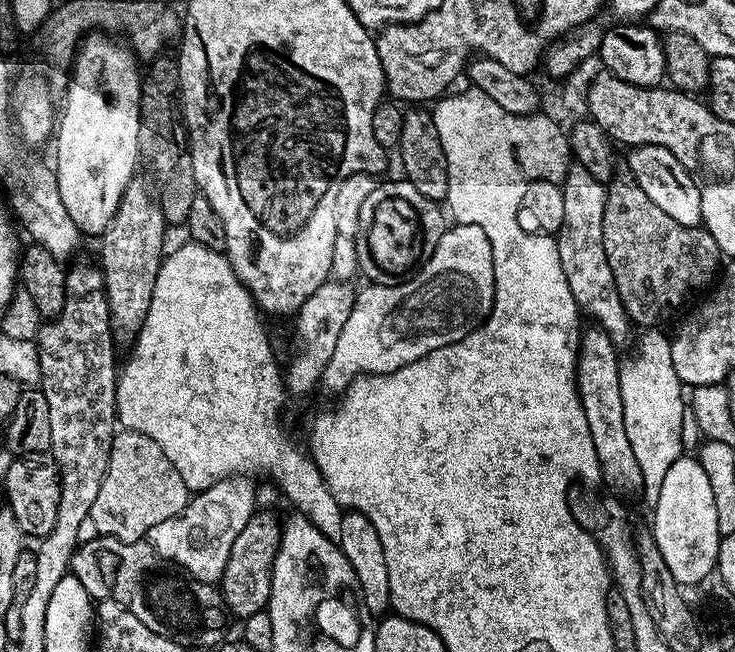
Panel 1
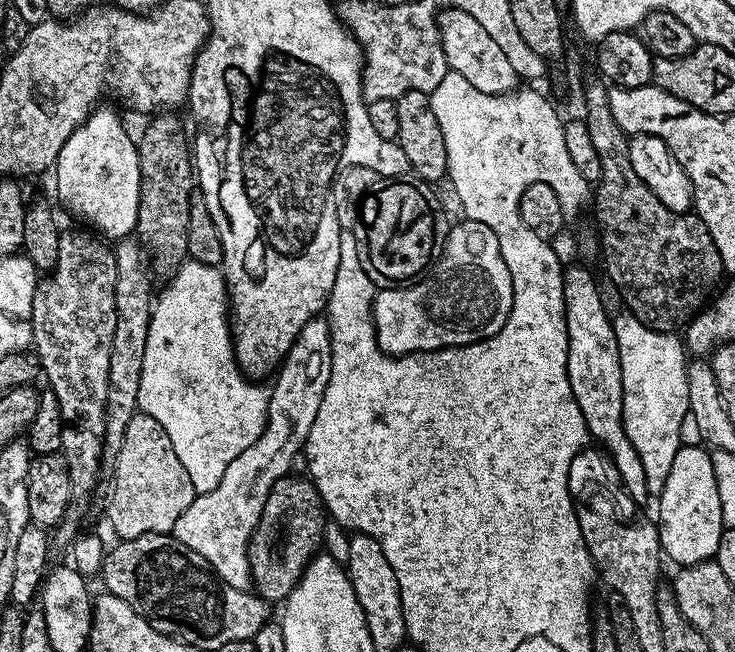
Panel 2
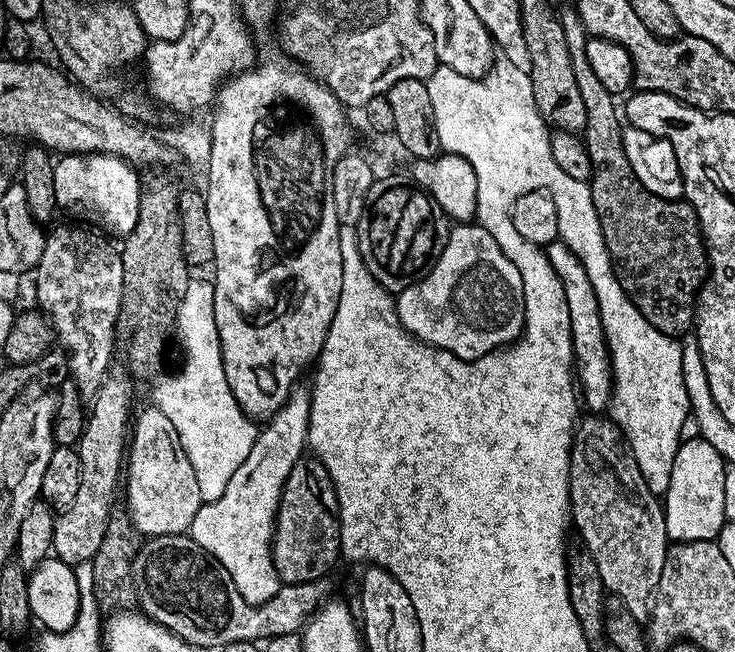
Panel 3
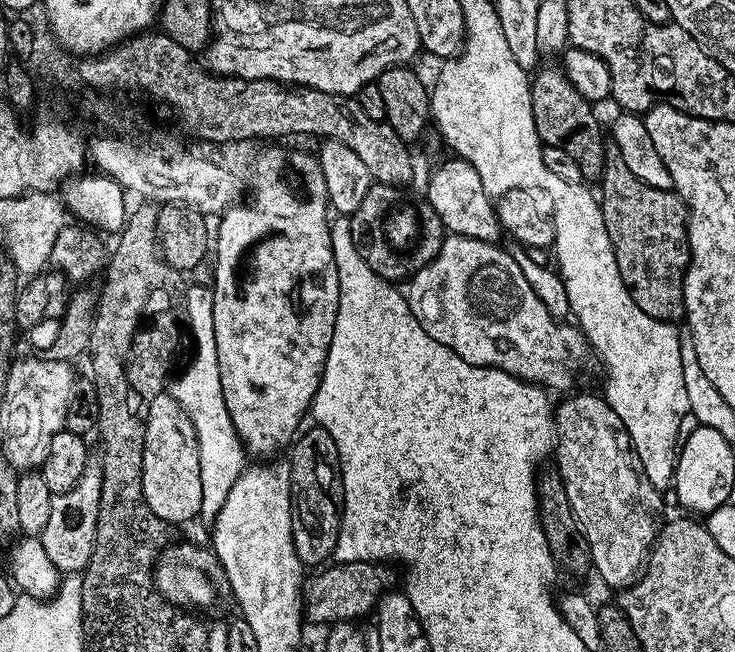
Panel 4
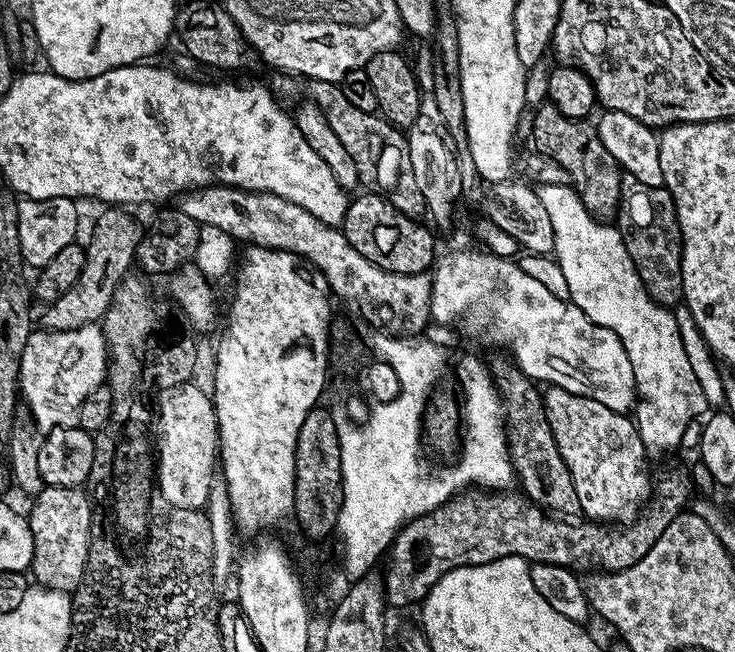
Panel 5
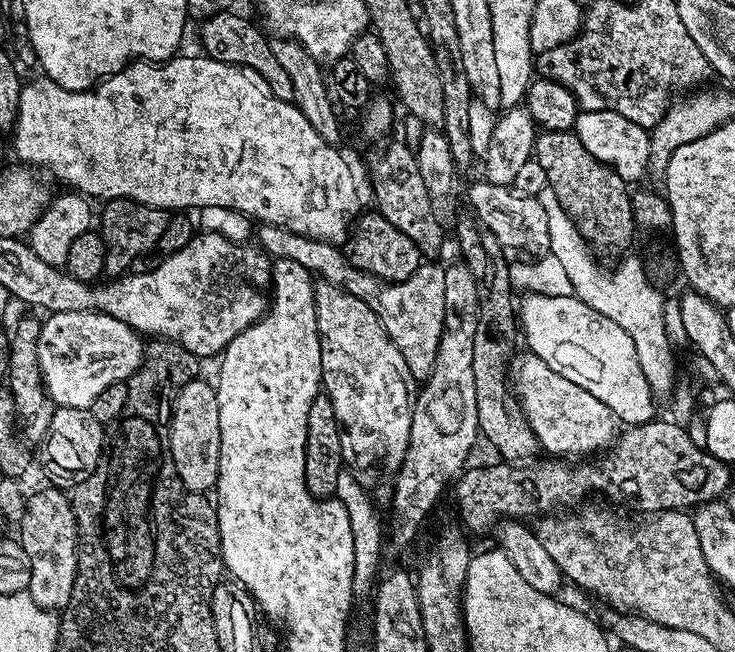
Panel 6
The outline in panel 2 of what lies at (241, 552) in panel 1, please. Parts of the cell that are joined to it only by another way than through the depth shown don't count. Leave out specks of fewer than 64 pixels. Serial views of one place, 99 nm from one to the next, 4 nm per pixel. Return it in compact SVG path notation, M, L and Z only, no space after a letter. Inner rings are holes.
M307 475L284 476L270 490L266 506L248 542L248 561L252 571L251 587L255 595L269 602L283 602L296 589L300 575L312 557L321 551L326 513L318 490Z

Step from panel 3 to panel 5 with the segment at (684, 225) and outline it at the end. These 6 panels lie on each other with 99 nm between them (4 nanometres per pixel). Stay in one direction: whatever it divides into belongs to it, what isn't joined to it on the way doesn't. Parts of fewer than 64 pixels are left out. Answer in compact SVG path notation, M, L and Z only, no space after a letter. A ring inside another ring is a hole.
M623 173L620 179L620 205L616 226L644 289L661 307L673 307L681 293L681 240L676 203L665 187L652 187Z

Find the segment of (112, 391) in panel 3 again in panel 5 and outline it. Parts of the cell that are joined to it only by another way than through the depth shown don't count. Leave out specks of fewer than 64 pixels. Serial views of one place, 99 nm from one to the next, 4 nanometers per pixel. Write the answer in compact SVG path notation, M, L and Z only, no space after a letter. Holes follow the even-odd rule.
M45 486L31 501L32 509L27 509L26 515L30 534L33 535L33 558L30 576L40 583L41 589L49 588L59 592L75 593L77 586L84 577L84 567L88 561L90 546L90 526L92 525L92 502L89 493L83 487L54 488Z

